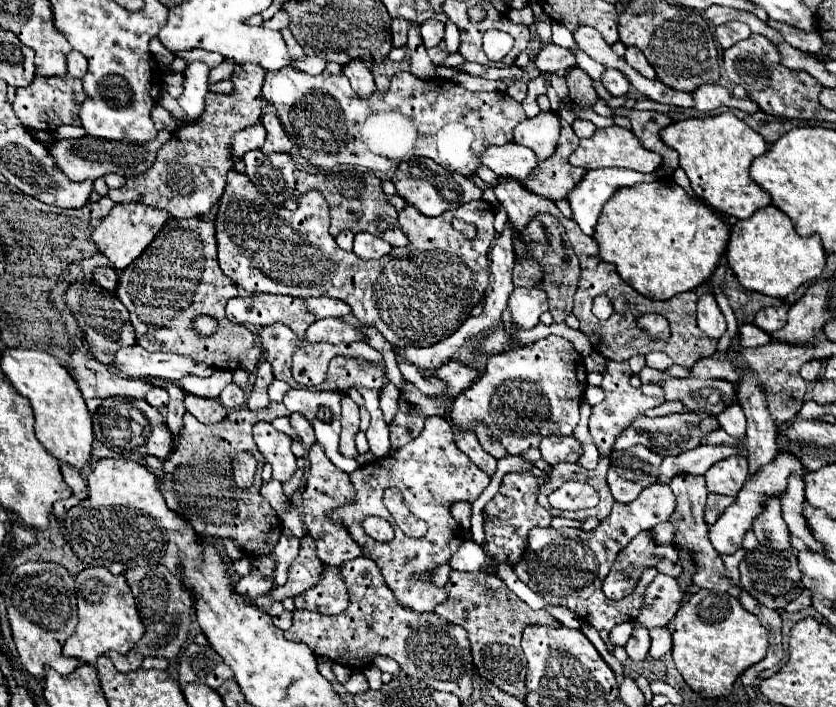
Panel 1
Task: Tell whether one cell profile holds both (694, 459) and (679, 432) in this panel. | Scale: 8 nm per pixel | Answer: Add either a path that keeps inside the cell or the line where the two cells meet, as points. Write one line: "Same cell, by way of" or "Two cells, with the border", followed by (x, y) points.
Two cells, with the border (664, 457), (677, 457), (679, 454), (684, 454), (689, 450), (694, 450), (697, 449), (699, 446), (702, 446)

